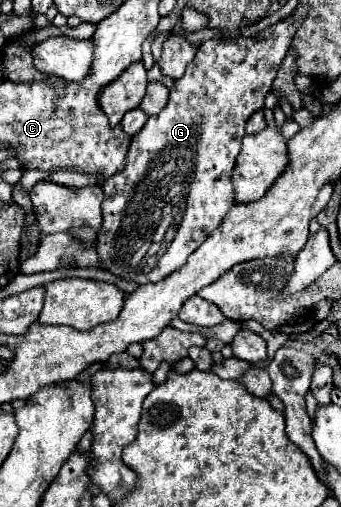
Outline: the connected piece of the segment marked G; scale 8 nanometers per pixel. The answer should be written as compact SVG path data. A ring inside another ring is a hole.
M275 23L271 25L269 29L261 31L257 37L235 37L235 39L209 39L205 43L201 43L201 47L197 49L197 55L195 59L187 65L185 69L185 75L181 79L175 81L175 87L171 89L171 95L169 95L169 103L167 107L155 115L155 117L149 117L149 121L145 123L145 129L141 129L141 133L135 133L133 139L131 139L131 147L129 147L129 153L127 153L127 163L125 163L125 169L113 177L109 177L105 183L103 183L103 193L105 193L105 201L103 201L103 231L99 233L97 237L97 253L99 253L99 259L103 263L103 269L111 271L113 275L119 275L127 281L135 281L135 283L157 283L161 281L163 277L167 277L169 273L173 273L175 269L179 269L181 265L185 265L187 257L205 241L205 237L219 227L221 219L225 217L225 213L229 213L229 209L233 207L233 185L231 185L231 171L235 167L235 157L239 155L241 151L241 139L245 135L245 123L247 119L263 109L263 101L265 101L265 95L271 91L271 83L275 79L275 73L283 61L283 57L287 55L289 51L289 43L297 31L297 25L299 23Z

